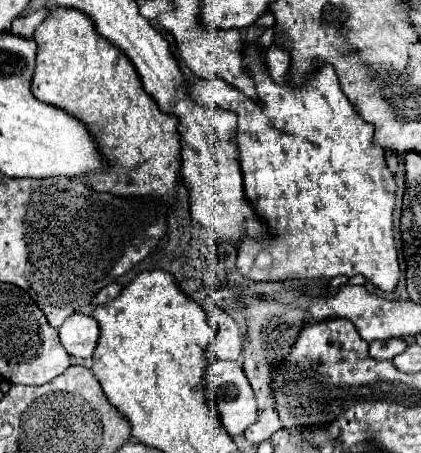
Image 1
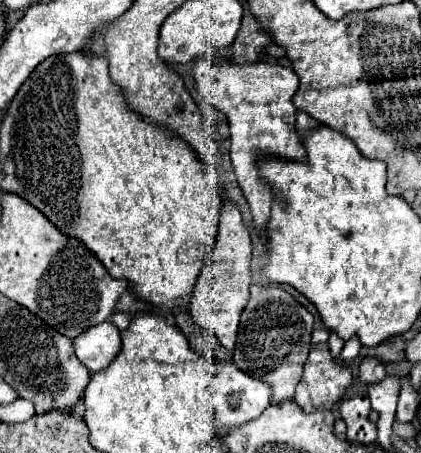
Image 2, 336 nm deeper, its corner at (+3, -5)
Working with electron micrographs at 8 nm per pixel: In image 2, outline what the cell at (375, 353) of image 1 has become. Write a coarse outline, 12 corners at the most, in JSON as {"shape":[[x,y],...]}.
{"shape":[[375,357],[359,365],[359,383],[371,385],[385,377]]}

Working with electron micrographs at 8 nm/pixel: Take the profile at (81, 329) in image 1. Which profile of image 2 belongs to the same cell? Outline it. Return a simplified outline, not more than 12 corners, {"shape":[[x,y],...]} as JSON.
{"shape":[[105,321],[73,341],[93,373],[119,355],[121,331]]}

